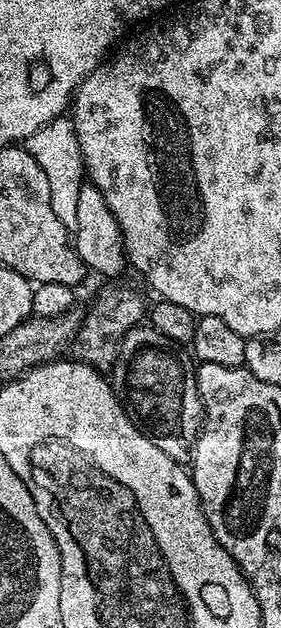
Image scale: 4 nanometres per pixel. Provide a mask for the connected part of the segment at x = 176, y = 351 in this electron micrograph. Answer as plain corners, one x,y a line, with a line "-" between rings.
151,325
130,327
117,349
117,360
111,368
111,382
130,421
152,443
159,445
159,449
172,459
185,461
190,458
201,431
203,408
195,363
184,346
172,343

